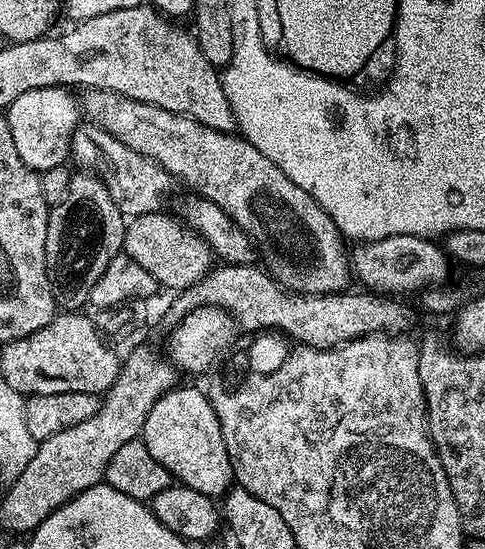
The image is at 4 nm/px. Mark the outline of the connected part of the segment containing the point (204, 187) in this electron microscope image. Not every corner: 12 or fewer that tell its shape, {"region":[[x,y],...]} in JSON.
{"region":[[87,89],[82,114],[221,205],[288,291],[352,282],[338,225],[242,134]]}

